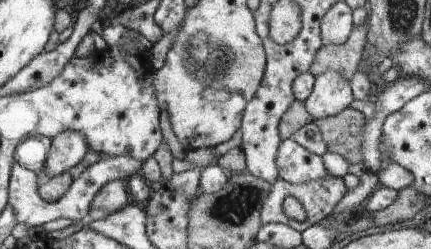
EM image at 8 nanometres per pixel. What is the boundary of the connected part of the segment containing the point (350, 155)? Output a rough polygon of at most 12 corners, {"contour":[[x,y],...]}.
{"contour":[[346,108],[314,120],[330,153],[364,163],[361,128],[366,117]]}

